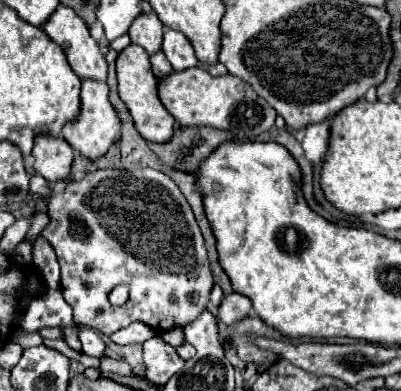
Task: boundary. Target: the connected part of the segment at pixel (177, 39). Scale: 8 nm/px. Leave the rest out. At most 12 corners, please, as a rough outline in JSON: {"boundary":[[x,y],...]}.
{"boundary":[[164,29],[162,51],[174,71],[200,65],[192,43]]}

